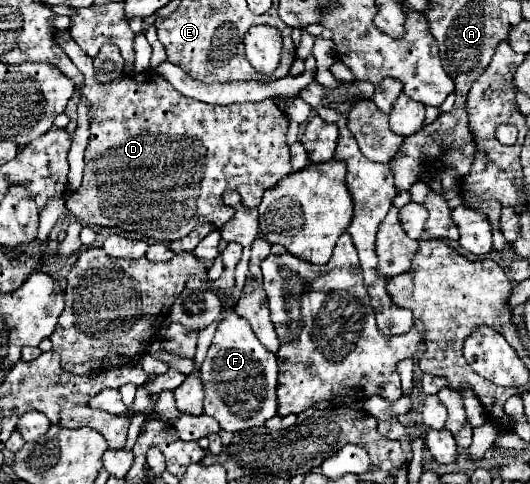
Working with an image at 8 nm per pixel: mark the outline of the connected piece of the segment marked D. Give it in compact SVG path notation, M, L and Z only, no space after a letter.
M57 30L55 34L57 44L63 48L63 52L73 60L73 64L83 72L85 80L81 86L81 94L91 102L91 138L89 138L89 146L85 150L85 172L83 172L83 182L81 188L75 190L71 196L67 196L65 204L67 210L73 212L77 216L77 220L81 220L83 224L89 226L115 226L123 232L131 232L131 238L139 238L145 240L147 244L155 244L155 242L171 242L171 240L179 240L183 236L187 236L195 226L205 224L205 222L213 222L217 228L221 228L231 216L233 216L233 208L227 206L223 202L223 192L225 190L237 190L241 194L241 202L247 208L253 208L261 202L263 192L267 188L273 188L283 176L291 174L291 164L289 164L289 146L285 140L287 134L287 124L289 118L287 114L271 100L261 100L261 102L245 102L245 104L227 104L227 106L215 106L215 104L205 104L193 98L183 96L181 92L177 92L163 76L159 76L153 70L141 72L141 74L131 74L131 76L123 76L117 80L111 80L107 84L101 84L95 80L95 72L93 72L93 60L79 48L79 44L75 44L75 40L71 40L71 34L67 30Z

